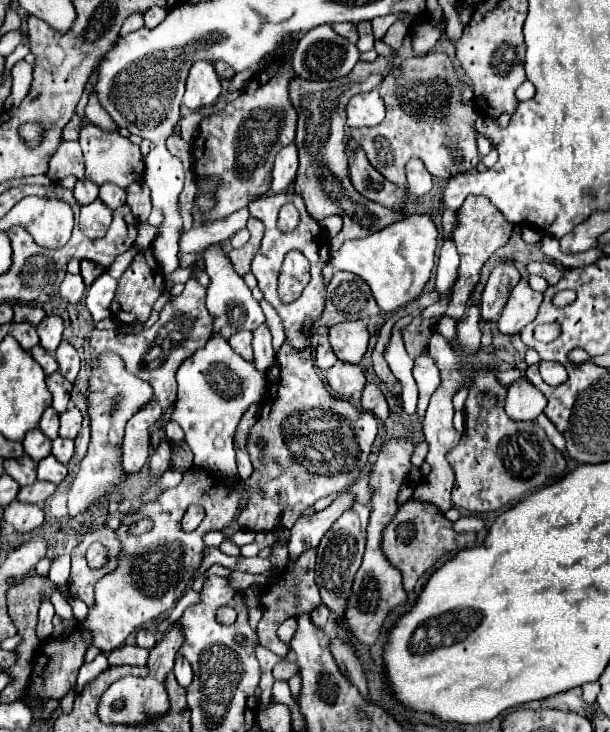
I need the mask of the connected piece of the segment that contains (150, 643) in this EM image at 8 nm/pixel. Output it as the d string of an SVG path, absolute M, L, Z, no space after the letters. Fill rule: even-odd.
M141 629L141 631L137 633L137 645L143 647L143 649L153 649L153 647L157 645L157 637L155 637L155 633Z

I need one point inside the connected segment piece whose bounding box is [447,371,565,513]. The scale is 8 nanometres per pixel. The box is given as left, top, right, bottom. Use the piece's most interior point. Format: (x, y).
(498, 460)

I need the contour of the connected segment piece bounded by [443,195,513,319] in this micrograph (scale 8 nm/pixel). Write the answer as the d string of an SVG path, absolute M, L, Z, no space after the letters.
M469 195L465 199L465 203L461 205L461 209L457 211L457 225L453 229L453 243L457 245L459 257L461 257L461 265L459 265L459 277L455 281L455 285L451 287L451 299L447 305L447 311L443 313L443 317L451 317L451 319L461 319L469 307L469 297L475 289L475 285L479 283L479 271L483 267L483 263L499 249L503 247L513 231L513 223L509 223L503 213L487 199L487 197L479 197L479 195Z

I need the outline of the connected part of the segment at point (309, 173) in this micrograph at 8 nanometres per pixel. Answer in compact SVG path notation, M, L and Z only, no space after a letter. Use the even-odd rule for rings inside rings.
M395 21L383 37L383 41L393 49L393 53L389 57L377 57L373 63L359 61L353 67L351 75L345 75L333 81L307 81L307 79L291 81L289 95L299 115L297 139L295 139L295 145L299 149L299 169L297 169L297 179L295 179L295 193L303 197L307 211L311 213L315 221L323 221L329 215L339 215L343 219L341 233L329 241L331 251L337 251L347 239L359 239L359 237L373 235L379 229L385 229L387 225L405 217L401 209L389 209L379 203L371 203L369 199L365 199L363 195L355 191L355 187L349 181L347 155L345 155L345 119L347 119L345 107L353 95L367 93L381 85L381 81L393 69L393 59L399 47L403 45L405 35L407 35L407 27L401 21Z

